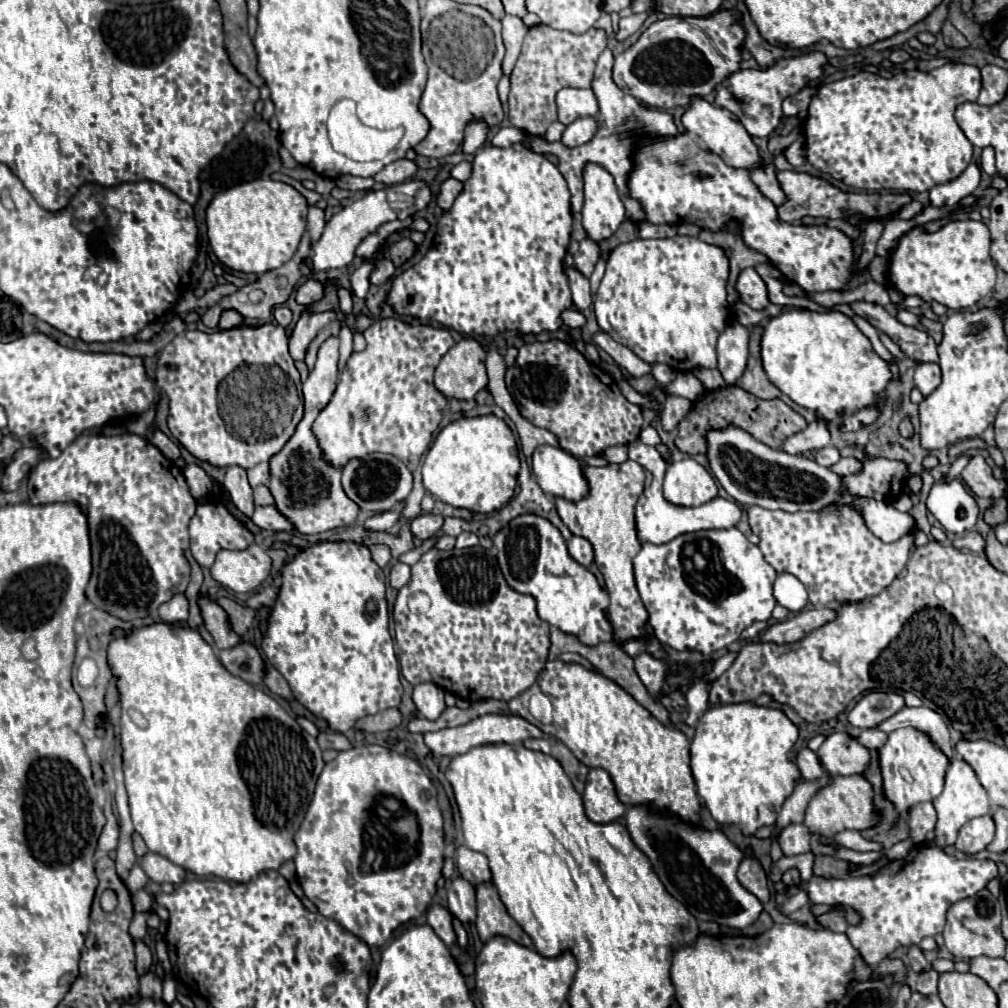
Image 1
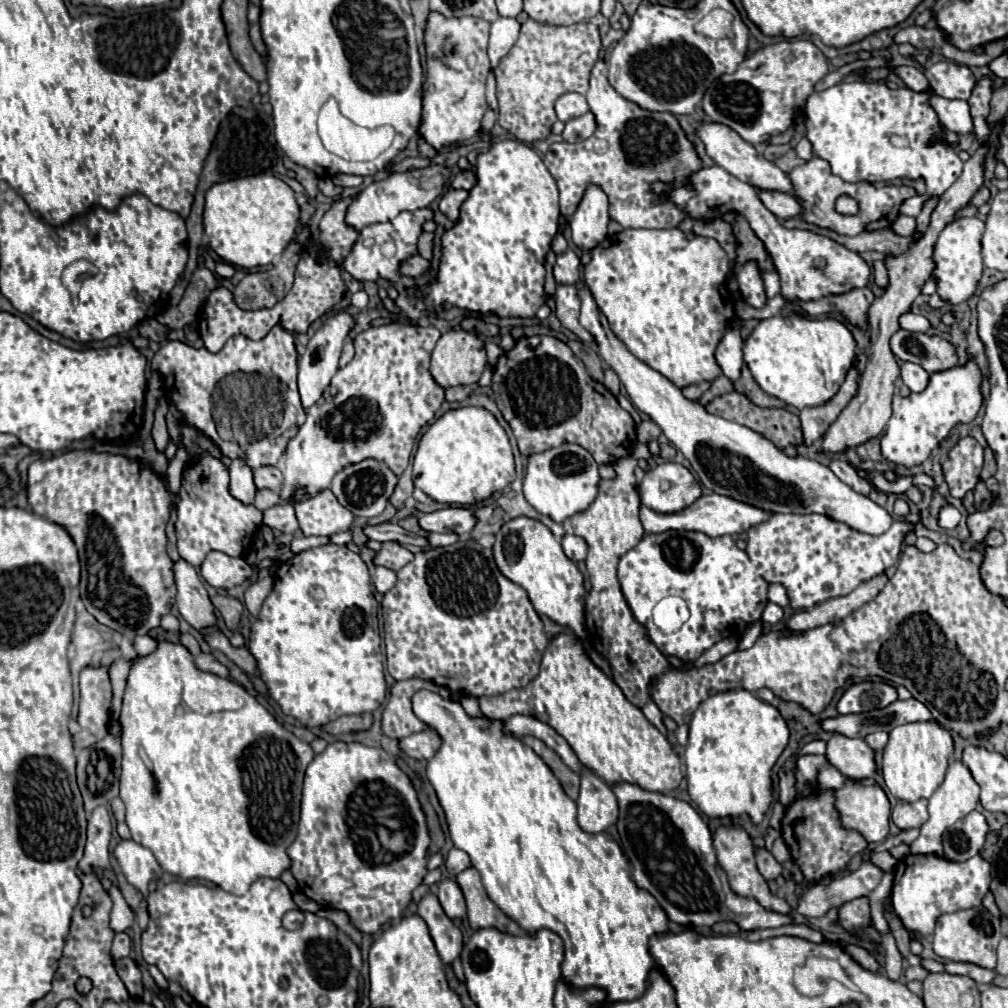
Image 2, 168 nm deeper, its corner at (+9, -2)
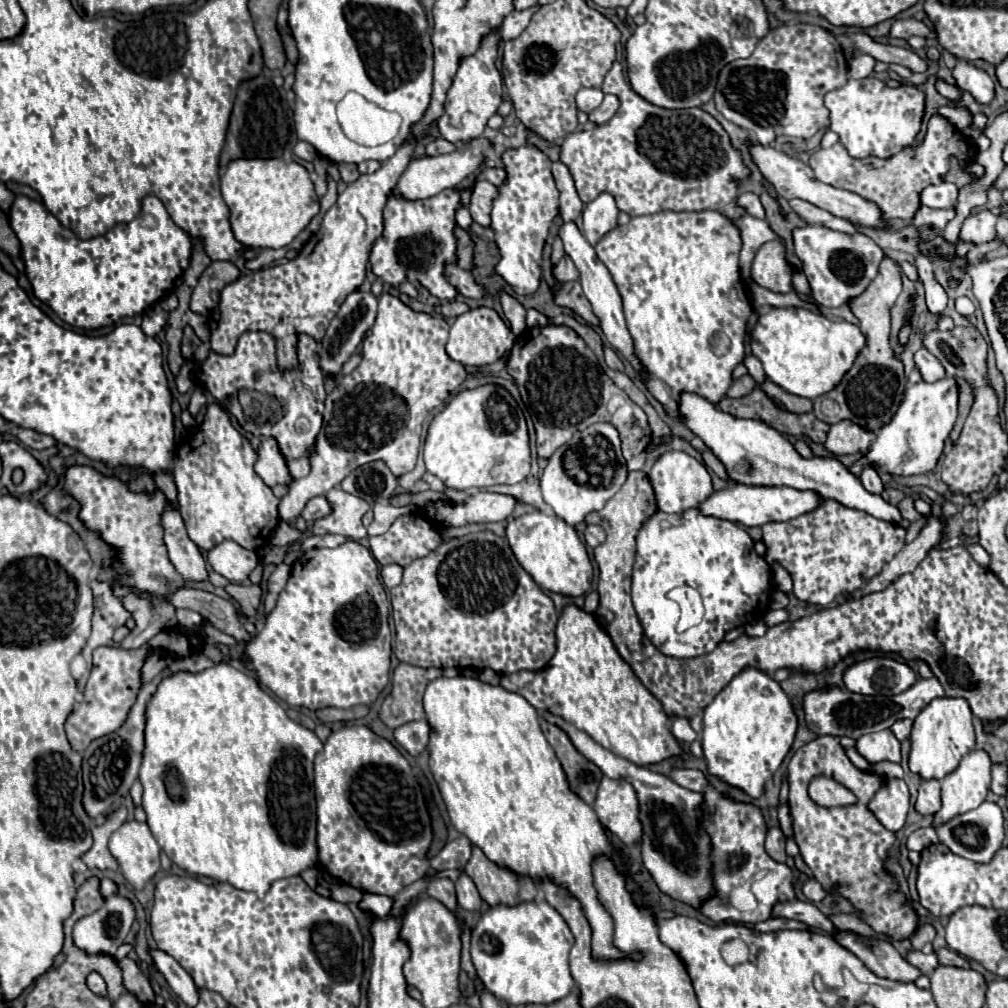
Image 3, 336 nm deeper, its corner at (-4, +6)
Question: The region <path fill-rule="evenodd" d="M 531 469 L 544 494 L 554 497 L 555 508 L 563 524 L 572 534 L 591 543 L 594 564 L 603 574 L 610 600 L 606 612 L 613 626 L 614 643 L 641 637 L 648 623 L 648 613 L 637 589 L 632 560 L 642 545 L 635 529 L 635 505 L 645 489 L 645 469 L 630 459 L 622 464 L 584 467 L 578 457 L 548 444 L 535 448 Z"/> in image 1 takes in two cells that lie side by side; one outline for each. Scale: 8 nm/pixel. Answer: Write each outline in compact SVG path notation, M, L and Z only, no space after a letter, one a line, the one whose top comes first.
M542 444L532 454L532 473L548 497L579 501L587 495L584 465L561 447Z
M630 459L622 464L608 463L601 467L584 467L583 476L588 484L587 495L579 501L554 497L555 508L563 524L572 534L591 543L594 564L603 574L610 600L606 612L613 626L614 643L641 637L645 624L648 623L648 613L637 589L632 563L642 545L635 529L635 505L645 489L645 474L643 466Z

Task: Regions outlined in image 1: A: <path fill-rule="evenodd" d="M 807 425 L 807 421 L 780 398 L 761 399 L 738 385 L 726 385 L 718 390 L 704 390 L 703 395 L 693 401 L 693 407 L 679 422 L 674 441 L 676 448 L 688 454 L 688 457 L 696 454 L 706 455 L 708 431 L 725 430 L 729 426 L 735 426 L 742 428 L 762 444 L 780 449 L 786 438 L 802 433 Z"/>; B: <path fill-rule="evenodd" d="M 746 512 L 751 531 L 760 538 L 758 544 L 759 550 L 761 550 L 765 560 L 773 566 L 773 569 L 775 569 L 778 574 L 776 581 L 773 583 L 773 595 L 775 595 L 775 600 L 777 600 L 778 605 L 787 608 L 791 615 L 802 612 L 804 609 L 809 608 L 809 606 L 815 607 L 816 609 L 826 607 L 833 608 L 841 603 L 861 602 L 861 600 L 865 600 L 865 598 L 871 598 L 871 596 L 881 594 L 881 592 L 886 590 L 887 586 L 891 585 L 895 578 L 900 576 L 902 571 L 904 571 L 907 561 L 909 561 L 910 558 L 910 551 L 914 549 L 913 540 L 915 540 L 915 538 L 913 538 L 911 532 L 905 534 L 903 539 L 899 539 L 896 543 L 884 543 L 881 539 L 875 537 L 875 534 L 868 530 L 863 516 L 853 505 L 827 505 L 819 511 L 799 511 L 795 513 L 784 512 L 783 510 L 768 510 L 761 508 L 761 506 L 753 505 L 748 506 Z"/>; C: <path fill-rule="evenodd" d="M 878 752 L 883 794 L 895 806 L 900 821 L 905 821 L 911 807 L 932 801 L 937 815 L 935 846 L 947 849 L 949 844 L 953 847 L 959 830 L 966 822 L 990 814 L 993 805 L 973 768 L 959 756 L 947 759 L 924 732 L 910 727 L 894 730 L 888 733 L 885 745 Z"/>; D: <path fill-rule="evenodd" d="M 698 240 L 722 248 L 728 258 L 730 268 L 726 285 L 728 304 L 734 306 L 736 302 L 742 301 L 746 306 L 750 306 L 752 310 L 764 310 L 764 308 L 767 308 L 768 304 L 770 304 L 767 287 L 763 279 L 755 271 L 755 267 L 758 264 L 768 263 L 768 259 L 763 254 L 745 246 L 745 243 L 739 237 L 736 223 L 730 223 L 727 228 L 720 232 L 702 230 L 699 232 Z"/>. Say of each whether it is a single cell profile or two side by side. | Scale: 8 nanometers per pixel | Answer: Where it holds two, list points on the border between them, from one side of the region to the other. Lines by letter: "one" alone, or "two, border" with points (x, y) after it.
A: one
B: two, border (778, 574), (787, 572), (794, 575), (806, 590), (809, 605)
C: two, border (950, 759), (944, 774), (942, 789), (931, 800)
D: two, border (754, 267), (747, 266), (738, 274), (733, 288), (738, 293), (740, 300)

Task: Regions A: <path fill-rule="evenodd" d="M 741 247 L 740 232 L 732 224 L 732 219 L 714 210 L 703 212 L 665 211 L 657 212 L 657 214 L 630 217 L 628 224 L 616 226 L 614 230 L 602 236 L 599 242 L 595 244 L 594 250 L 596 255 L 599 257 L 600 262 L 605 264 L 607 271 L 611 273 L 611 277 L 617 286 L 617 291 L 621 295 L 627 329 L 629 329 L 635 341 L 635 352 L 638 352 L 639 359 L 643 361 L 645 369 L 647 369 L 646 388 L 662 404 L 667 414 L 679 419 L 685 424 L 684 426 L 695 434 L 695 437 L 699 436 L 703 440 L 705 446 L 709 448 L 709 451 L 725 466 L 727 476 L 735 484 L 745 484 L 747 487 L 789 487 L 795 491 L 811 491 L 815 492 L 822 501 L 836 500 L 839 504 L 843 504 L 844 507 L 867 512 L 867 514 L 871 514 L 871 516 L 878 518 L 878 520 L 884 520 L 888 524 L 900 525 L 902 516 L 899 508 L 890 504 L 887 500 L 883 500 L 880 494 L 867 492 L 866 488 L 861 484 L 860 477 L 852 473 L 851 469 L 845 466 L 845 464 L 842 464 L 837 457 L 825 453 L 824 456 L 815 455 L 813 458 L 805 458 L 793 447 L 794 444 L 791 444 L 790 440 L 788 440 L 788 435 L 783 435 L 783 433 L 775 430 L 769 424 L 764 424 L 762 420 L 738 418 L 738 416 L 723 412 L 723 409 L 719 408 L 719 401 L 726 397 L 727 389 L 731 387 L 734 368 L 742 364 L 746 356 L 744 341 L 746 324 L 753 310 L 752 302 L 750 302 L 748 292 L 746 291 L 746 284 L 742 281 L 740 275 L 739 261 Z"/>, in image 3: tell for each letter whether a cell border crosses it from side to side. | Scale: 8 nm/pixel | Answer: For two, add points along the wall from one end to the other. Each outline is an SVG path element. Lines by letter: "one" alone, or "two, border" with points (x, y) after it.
A: two, border (717, 404), (694, 391), (682, 391), (675, 401), (675, 410), (678, 418)

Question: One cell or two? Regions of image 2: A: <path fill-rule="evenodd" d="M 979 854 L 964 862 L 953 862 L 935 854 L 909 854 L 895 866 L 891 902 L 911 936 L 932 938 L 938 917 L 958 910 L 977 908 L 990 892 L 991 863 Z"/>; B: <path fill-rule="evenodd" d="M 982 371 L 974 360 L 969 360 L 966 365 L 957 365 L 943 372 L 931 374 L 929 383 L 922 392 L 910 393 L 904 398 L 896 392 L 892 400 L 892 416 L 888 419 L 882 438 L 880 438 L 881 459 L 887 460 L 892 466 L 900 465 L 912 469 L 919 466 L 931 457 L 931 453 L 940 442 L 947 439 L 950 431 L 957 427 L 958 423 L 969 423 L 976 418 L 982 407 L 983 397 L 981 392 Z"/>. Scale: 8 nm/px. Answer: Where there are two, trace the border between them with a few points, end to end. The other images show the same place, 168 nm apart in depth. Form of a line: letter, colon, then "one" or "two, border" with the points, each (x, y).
A: one
B: one

